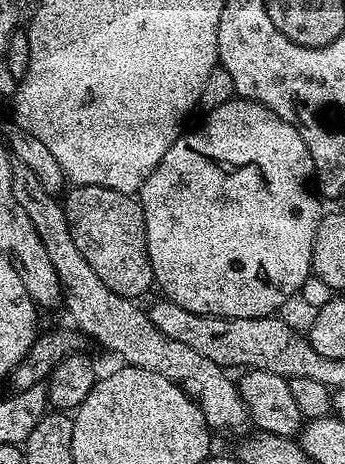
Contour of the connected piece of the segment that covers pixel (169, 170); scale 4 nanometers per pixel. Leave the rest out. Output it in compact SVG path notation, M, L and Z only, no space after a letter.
M235 96L227 104L219 104L219 108L208 111L204 117L194 130L186 129L175 140L175 144L167 148L163 160L155 168L155 172L147 176L139 191L153 281L159 290L161 286L162 292L165 293L162 295L168 301L179 304L179 308L187 308L187 312L220 318L267 318L276 315L280 311L277 309L287 305L289 298L296 299L300 295L301 286L308 280L313 268L315 228L319 228L323 202L310 186L315 174L311 152L307 152L307 144L303 144L303 136L297 131L294 123L283 120L275 112L271 112L263 104L253 102L250 98Z

